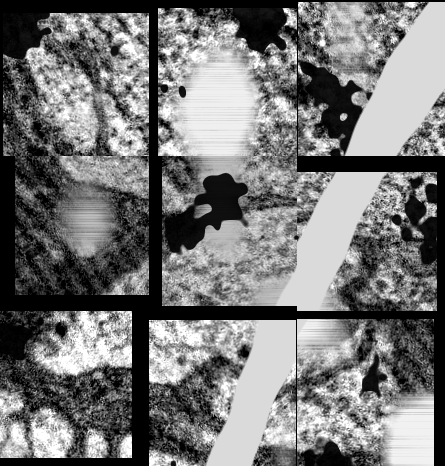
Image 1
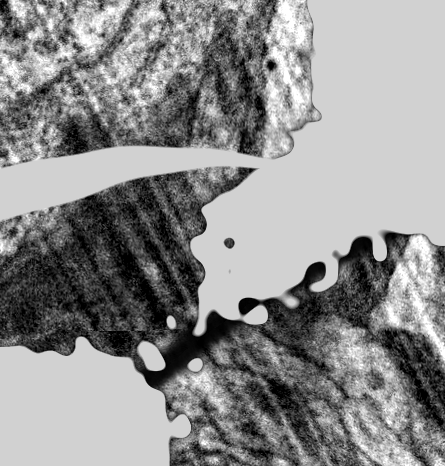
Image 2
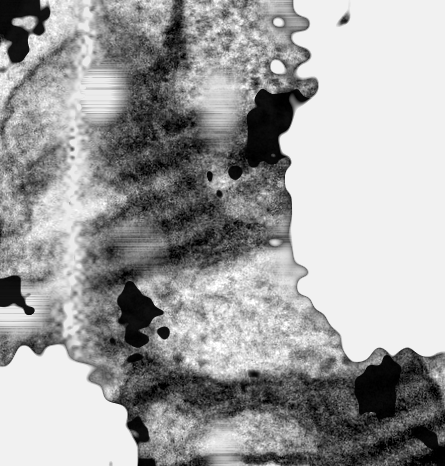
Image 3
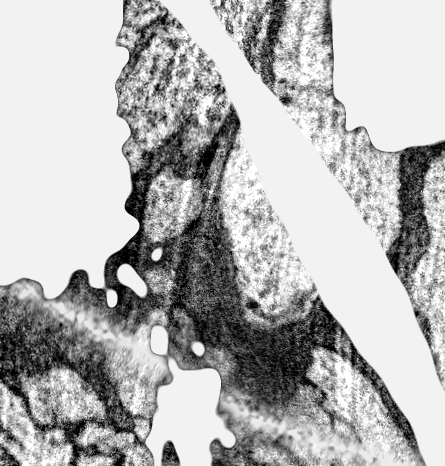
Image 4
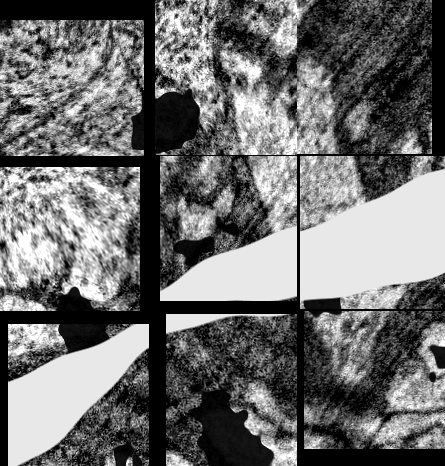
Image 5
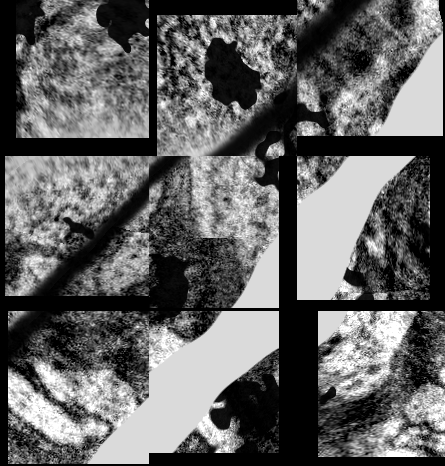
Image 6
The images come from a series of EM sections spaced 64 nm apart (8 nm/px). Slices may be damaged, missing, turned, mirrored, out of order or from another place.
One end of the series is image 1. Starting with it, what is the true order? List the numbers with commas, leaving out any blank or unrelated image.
1, 6, 5, 3, 4, 2

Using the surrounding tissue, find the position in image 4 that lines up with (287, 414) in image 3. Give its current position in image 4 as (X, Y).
(433, 176)

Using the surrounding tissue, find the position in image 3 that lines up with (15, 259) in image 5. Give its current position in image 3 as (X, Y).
(199, 33)

